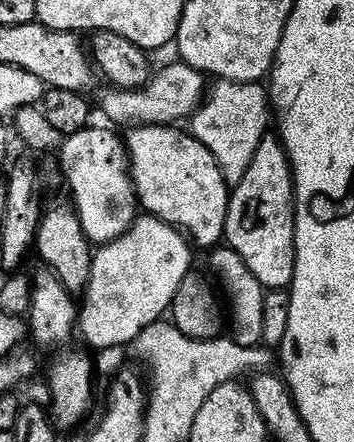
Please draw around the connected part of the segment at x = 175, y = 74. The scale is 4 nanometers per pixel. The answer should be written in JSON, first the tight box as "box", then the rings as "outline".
{"box":[99,61,207,125],"outline":[[[174,61],[167,63],[163,68],[156,70],[150,79],[141,88],[131,90],[108,89],[99,99],[99,107],[106,122],[127,123],[126,125],[142,125],[145,123],[161,123],[175,125],[194,115],[196,108],[205,97],[207,80],[201,75],[200,68],[190,63]]]}

